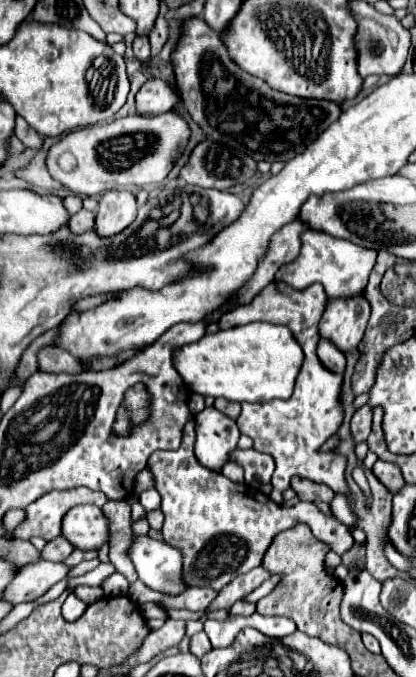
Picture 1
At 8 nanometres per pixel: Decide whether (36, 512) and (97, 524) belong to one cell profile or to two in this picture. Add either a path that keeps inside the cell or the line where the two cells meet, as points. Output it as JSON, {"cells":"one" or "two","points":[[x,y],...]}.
{"cells":"two","points":[[61,535],[62,518],[64,518],[64,516],[68,513],[68,510],[71,510],[72,508],[81,505],[92,505],[102,509]]}

